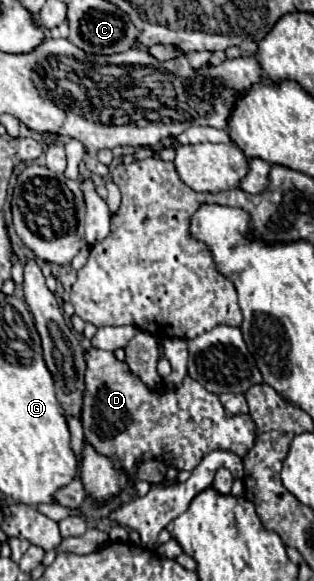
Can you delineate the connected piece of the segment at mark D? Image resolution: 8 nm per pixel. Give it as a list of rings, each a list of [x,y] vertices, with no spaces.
[[[91,347],[85,353],[85,361],[87,361],[87,371],[85,371],[85,395],[83,395],[83,415],[81,415],[81,423],[83,423],[83,431],[85,431],[85,441],[91,443],[99,453],[107,455],[113,459],[113,463],[117,467],[121,467],[127,473],[135,473],[135,463],[139,459],[145,457],[153,457],[155,453],[163,459],[165,463],[169,463],[171,459],[175,459],[175,467],[177,469],[185,469],[185,471],[193,471],[201,457],[215,451],[215,449],[225,449],[225,451],[233,451],[239,457],[245,457],[245,453],[253,447],[255,441],[255,425],[251,421],[249,415],[227,415],[219,397],[215,393],[205,391],[205,387],[201,387],[195,379],[191,379],[189,375],[185,377],[183,385],[179,389],[175,389],[173,393],[165,393],[165,391],[151,391],[147,389],[127,367],[127,363],[117,361],[113,353],[109,351],[101,351]]]

